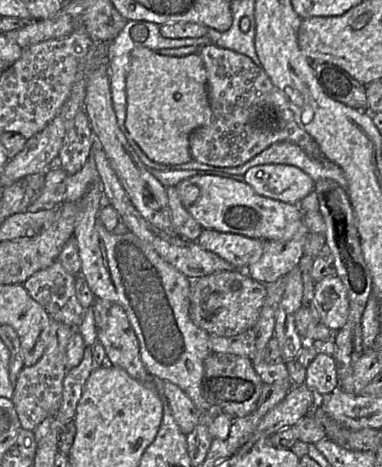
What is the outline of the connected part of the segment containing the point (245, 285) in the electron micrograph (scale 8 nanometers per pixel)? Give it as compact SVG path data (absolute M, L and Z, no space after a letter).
M228 270L216 271L191 281L189 316L209 335L234 336L254 327L266 294L266 285L247 274Z

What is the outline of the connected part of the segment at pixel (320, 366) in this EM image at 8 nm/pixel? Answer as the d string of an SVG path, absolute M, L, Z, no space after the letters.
M318 353L306 367L305 384L317 396L329 394L336 388L339 388L339 379L334 357L326 353Z

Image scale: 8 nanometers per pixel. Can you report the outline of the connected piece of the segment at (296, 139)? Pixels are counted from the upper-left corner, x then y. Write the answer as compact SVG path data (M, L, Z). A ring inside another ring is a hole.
M213 44L200 47L200 55L207 73L208 99L212 111L211 121L191 132L188 138L192 159L214 167L236 167L254 158L273 143L287 141L299 146L309 157L326 159L318 143L296 123L281 92L273 85L261 66L240 53Z

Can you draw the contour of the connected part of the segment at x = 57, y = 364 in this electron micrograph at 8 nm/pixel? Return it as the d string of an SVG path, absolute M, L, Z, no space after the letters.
M51 320L49 341L42 357L32 366L23 367L13 384L12 401L21 428L33 431L44 419L54 417L62 400L63 380L67 373L66 348L70 336L77 328Z

